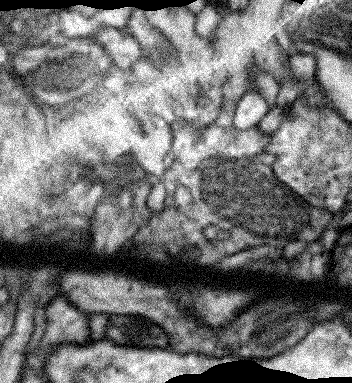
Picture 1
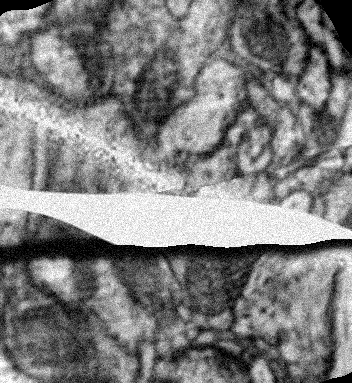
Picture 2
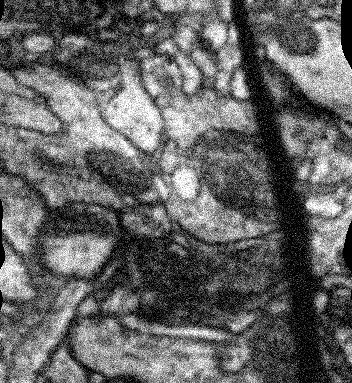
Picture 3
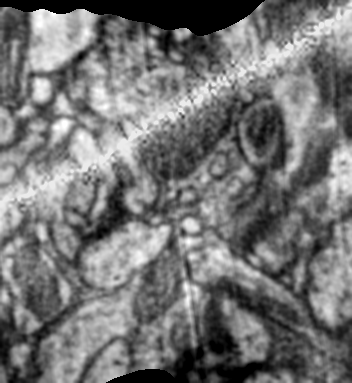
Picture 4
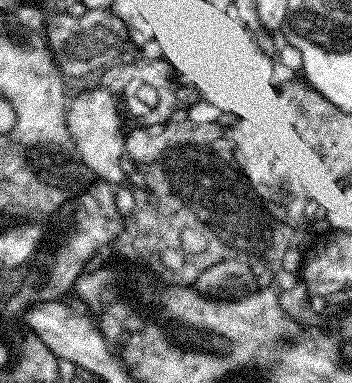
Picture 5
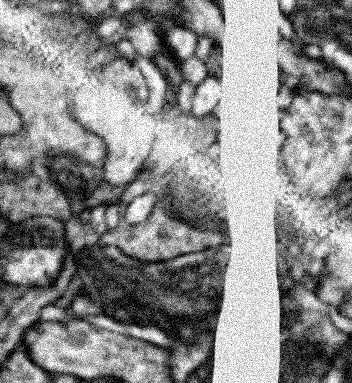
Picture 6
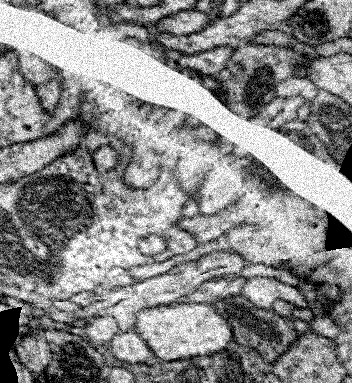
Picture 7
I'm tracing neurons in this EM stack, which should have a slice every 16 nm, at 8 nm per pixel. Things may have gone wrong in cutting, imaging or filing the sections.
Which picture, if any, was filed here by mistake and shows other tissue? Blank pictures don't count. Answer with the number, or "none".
7

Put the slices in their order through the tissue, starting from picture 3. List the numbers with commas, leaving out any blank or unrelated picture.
3, 6, 2, 1, 4, 5

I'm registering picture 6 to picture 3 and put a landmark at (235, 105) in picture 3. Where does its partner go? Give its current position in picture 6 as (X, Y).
(192, 121)

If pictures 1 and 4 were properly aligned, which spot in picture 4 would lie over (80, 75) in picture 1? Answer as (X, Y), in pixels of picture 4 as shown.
(37, 266)

